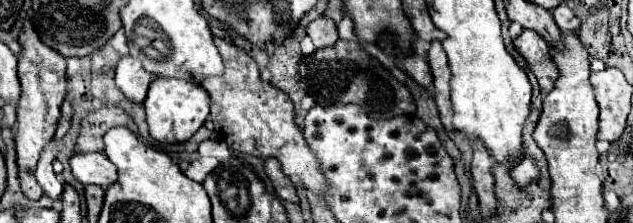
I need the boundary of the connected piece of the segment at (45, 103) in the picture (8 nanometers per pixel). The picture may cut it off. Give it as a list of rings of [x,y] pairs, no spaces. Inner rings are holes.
[[[26,22],[24,36],[20,38],[22,56],[18,60],[18,78],[22,84],[22,96],[18,102],[18,130],[16,130],[16,152],[18,152],[18,168],[20,168],[20,184],[22,192],[30,200],[40,200],[42,188],[34,178],[36,164],[44,146],[56,132],[60,106],[66,96],[66,58],[46,46],[32,24]]]

